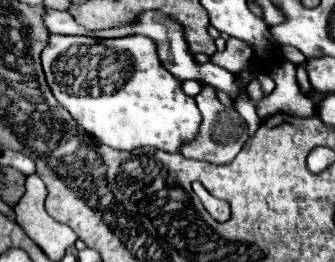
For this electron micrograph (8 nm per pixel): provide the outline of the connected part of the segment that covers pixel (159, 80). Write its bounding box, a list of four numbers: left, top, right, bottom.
[40,34,200,152]

